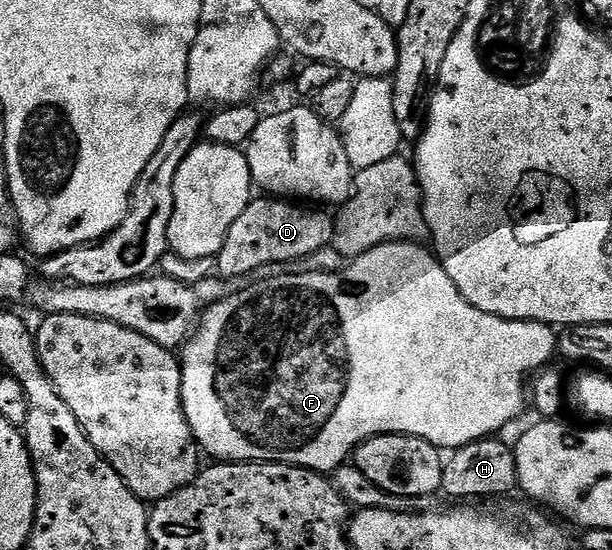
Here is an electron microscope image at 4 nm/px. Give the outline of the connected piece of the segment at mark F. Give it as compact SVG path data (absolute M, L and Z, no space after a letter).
M388 242L379 244L370 248L361 256L350 260L346 264L348 266L344 271L299 271L296 275L275 275L272 279L263 279L260 283L251 283L244 291L235 291L232 295L227 295L224 299L219 299L211 308L204 310L197 320L197 326L192 330L188 340L181 348L181 366L183 376L181 377L181 397L183 398L183 412L191 426L191 432L195 435L195 442L199 444L204 452L207 451L215 461L226 461L229 463L291 463L294 467L308 467L311 471L320 473L331 473L336 469L344 466L352 458L353 452L359 444L371 439L375 435L416 435L425 441L429 441L434 447L440 449L454 449L464 447L478 439L485 439L499 433L506 423L511 423L523 411L523 399L525 403L525 383L523 387L523 378L534 376L543 370L552 362L551 358L557 355L557 331L554 326L545 323L535 323L532 319L502 319L493 313L485 313L481 309L477 309L473 305L469 305L469 301L465 301L465 297L461 297L461 293L457 289L457 285L453 285L453 281L445 273L445 269L435 258L430 250L425 249L426 246L420 245L418 242Z

